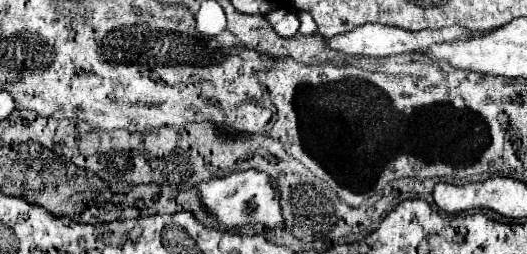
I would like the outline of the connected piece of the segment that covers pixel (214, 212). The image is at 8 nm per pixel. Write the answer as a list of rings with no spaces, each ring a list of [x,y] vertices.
[[[249,169],[245,173],[231,173],[221,179],[211,179],[201,183],[195,191],[199,195],[201,207],[217,221],[219,229],[235,231],[247,225],[263,225],[265,229],[275,229],[277,225],[283,225],[277,189],[261,171]]]

